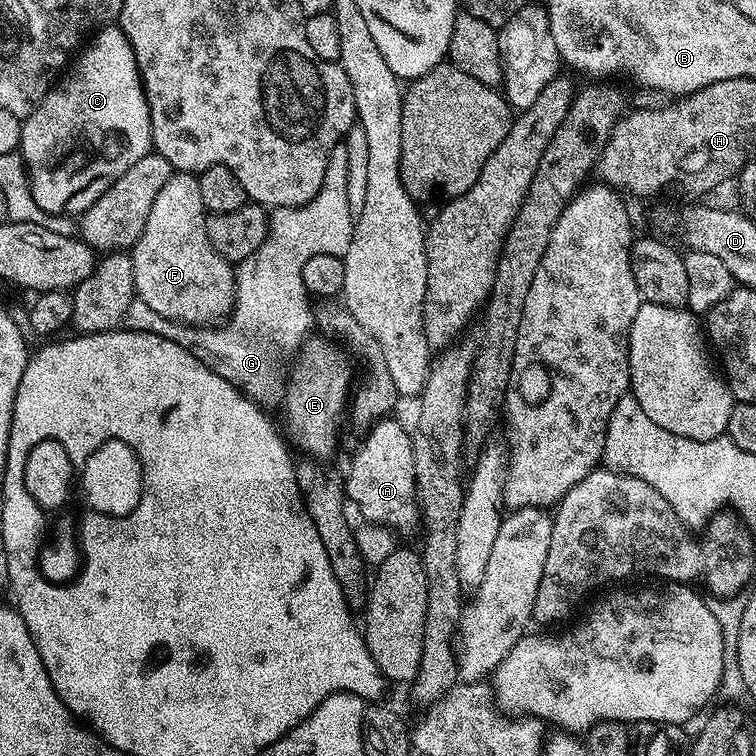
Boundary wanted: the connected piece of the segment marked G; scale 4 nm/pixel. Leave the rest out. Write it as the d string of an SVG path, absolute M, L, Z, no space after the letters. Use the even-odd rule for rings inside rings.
M340 143L330 150L326 174L315 198L297 208L271 209L268 236L262 246L258 246L250 258L235 265L236 301L230 319L223 326L179 324L162 318L162 314L150 310L146 302L134 298L124 315L123 327L129 332L170 338L170 342L178 342L182 350L190 350L198 362L240 389L253 404L279 405L288 387L290 361L313 331L313 301L302 282L302 266L306 266L314 254L334 254L342 258L346 250L350 250L354 217L350 214L346 191L346 169L346 146Z

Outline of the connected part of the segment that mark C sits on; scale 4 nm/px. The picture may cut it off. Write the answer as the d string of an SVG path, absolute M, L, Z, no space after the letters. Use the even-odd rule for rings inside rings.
M118 26L101 27L63 76L36 109L23 117L18 153L27 169L29 190L41 211L76 218L94 206L138 158L153 151L152 131L134 50Z

